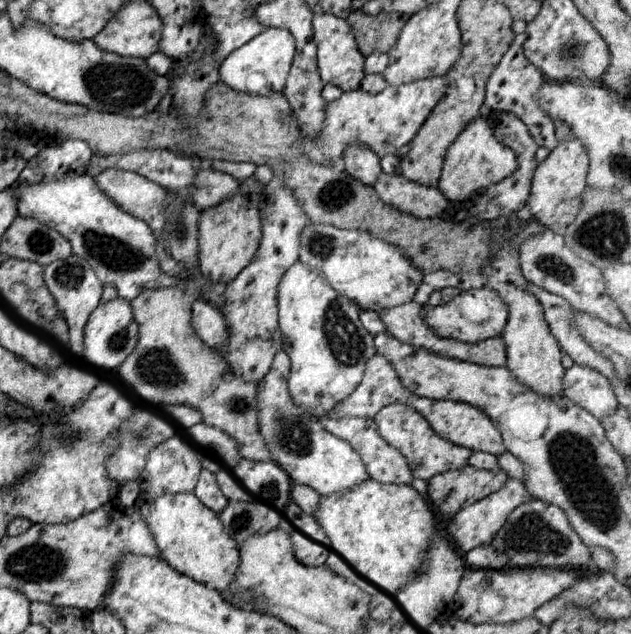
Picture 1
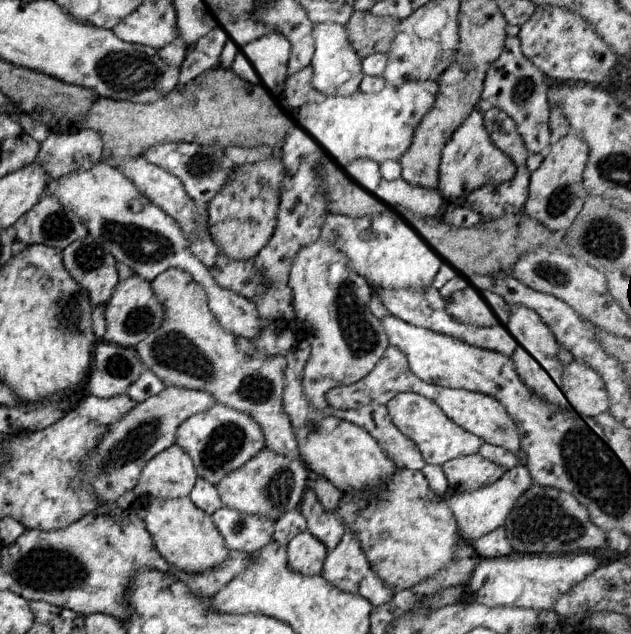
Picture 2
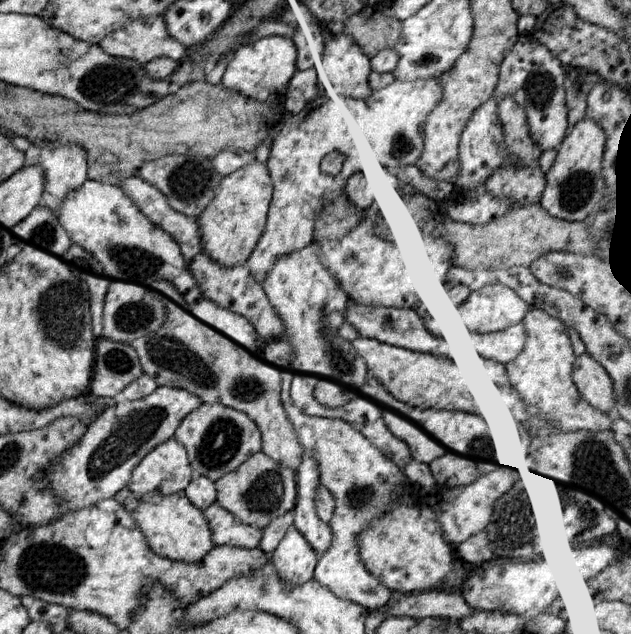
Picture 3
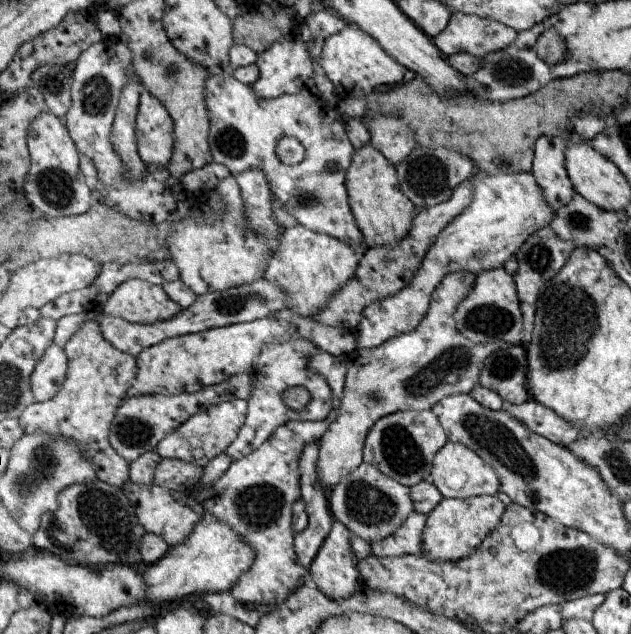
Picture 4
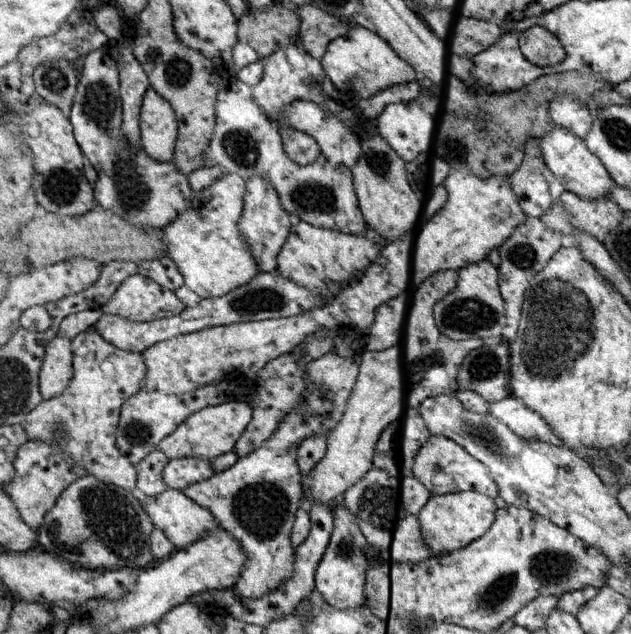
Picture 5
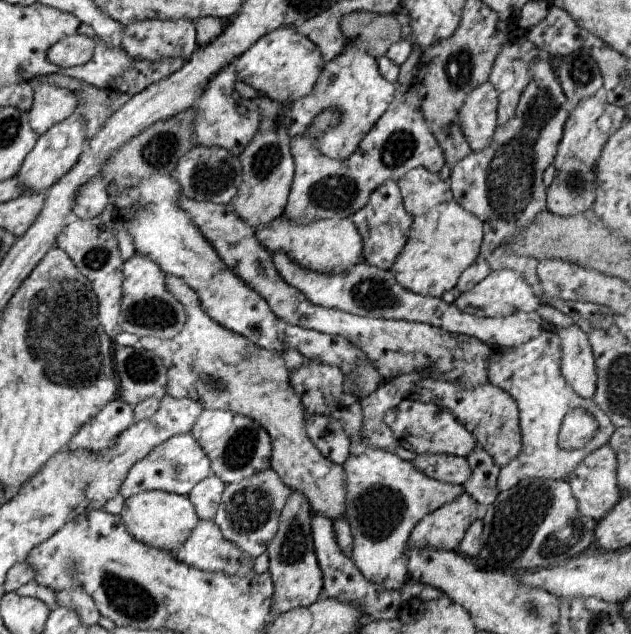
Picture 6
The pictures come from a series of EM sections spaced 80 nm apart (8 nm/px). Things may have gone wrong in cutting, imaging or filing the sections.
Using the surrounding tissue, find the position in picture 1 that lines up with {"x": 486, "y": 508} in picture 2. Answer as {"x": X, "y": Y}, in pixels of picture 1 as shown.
{"x": 474, "y": 521}

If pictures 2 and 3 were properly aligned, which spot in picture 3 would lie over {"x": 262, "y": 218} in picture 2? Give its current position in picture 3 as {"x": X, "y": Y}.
{"x": 243, "y": 234}

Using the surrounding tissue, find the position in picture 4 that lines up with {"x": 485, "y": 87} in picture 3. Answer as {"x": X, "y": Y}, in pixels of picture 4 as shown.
{"x": 150, "y": 86}

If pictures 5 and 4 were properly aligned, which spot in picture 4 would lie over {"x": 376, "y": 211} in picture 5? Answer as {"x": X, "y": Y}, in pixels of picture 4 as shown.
{"x": 363, "y": 209}

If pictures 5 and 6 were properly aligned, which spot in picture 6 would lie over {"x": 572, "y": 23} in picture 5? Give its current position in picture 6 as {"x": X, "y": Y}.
{"x": 46, "y": 25}

